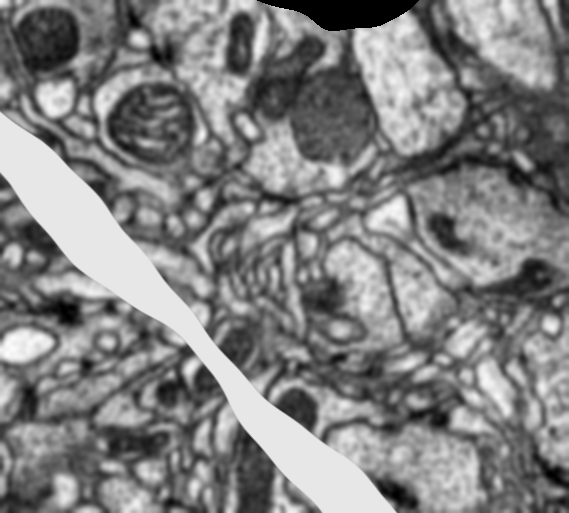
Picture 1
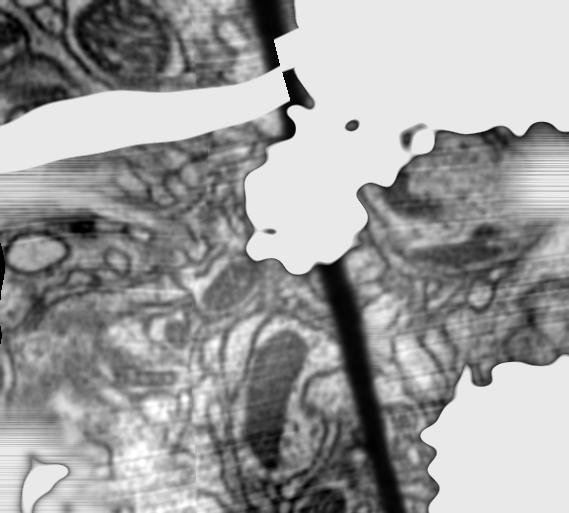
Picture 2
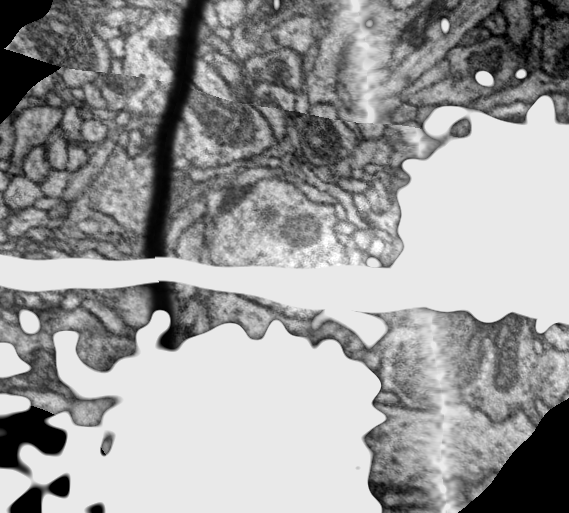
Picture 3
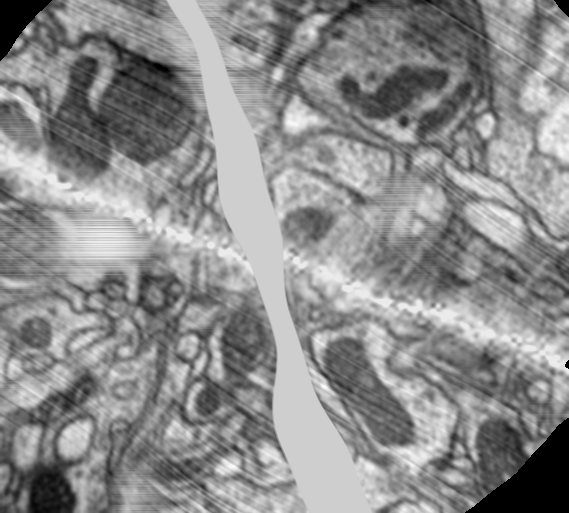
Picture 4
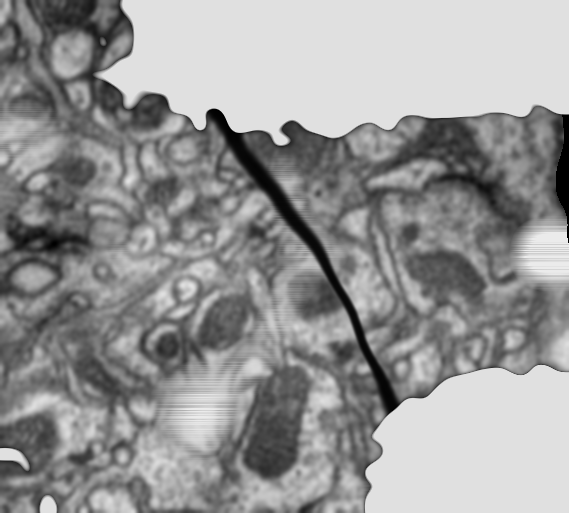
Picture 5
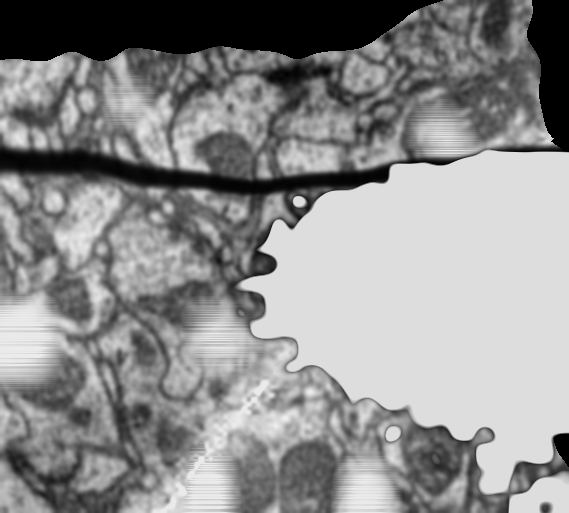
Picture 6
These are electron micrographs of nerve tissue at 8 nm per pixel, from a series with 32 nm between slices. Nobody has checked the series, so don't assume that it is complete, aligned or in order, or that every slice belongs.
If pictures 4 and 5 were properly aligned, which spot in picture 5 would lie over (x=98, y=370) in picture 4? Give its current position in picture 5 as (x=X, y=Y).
(x=98, y=243)

